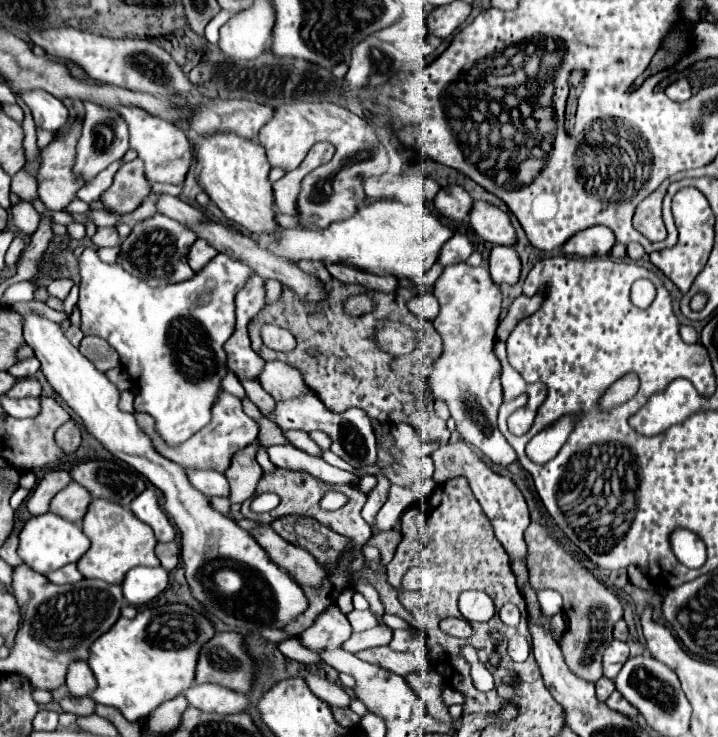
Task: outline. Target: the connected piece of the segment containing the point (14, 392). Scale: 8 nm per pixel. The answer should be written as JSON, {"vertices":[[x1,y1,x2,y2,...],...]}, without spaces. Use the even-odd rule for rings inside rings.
{"vertices":[[22,378,22,380,16,380,16,384,8,390,8,396,12,398,24,398,24,396,40,396,42,392,42,386,36,378]]}

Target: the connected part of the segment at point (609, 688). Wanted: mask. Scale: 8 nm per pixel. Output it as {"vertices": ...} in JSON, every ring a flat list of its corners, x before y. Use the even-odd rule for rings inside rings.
{"vertices":[[602,678,602,680,598,680,598,682,596,682,596,696,598,696,598,700,606,700,614,690,616,690,614,680]]}

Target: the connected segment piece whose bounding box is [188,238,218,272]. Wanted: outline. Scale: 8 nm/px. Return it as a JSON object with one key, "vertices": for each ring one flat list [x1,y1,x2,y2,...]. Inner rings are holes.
{"vertices":[[196,240,188,252,188,264,194,272,198,272,204,264,208,264,208,260,212,260,212,256,216,256,218,252,206,242,206,240]]}

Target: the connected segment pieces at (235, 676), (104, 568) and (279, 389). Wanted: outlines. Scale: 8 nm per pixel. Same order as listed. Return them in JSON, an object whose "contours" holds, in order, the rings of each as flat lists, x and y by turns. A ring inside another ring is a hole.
{"contours":[[[220,632,202,646,196,664,196,682,212,682,244,694,250,690,252,660,242,648,240,634]],[[92,500,90,508,82,520,82,530,90,538,90,550,78,560,80,574,84,578,100,578,110,584,120,584,124,574,134,566,160,566,160,560,154,554,156,536,152,528,132,514,132,510,110,502,110,500]],[[278,360,264,364,264,370,260,372,258,382,274,400,288,400,308,392,300,372,290,364,278,362]]]}

